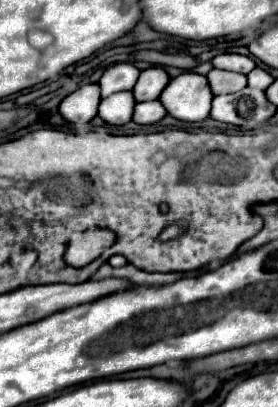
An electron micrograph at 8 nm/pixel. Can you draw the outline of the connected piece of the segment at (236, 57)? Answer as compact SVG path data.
M220 54L220 56L212 58L212 64L214 64L214 68L240 72L240 74L248 74L256 66L252 58L242 56L242 54Z

